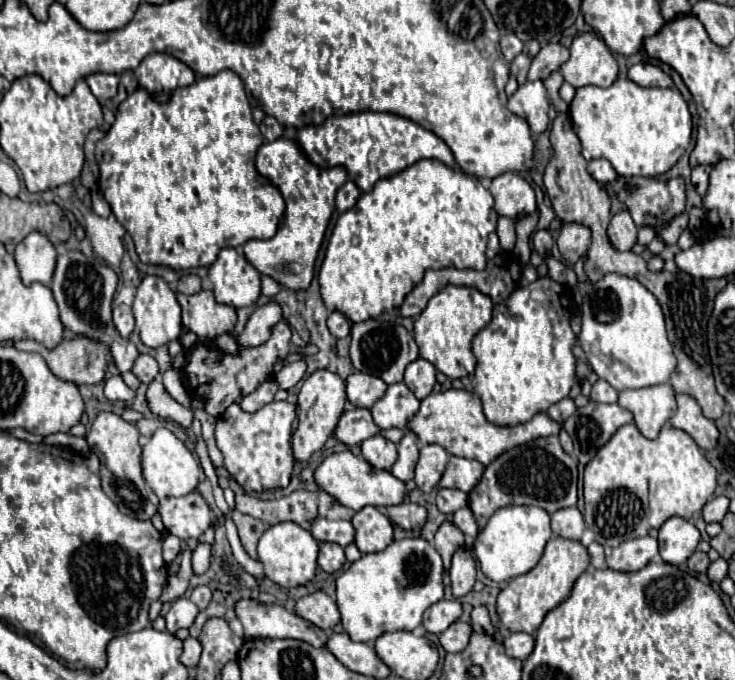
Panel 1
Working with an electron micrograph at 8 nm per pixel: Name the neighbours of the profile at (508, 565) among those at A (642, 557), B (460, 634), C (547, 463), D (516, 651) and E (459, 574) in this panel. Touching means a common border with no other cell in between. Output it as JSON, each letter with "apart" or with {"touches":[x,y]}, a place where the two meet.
{"A":"apart","B":"apart","C":{"touches":[516,504]},"D":"apart","E":{"touches":[473,554]}}

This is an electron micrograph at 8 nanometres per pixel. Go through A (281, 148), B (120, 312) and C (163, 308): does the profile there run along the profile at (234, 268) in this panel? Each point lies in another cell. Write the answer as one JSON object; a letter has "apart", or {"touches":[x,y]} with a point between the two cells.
{"A":{"touches":[249,262]},"B":"apart","C":"apart"}

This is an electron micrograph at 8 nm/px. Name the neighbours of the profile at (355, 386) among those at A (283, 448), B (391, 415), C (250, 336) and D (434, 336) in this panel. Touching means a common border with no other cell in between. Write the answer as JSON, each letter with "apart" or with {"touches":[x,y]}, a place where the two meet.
{"A":"apart","B":{"touches":[380,397]},"C":"apart","D":"apart"}

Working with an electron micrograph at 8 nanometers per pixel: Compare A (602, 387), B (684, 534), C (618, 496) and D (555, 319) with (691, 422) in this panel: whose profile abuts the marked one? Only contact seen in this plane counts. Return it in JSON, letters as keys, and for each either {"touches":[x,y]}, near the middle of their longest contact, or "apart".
{"A":"apart","B":"apart","C":{"touches":[689,435]},"D":"apart"}

